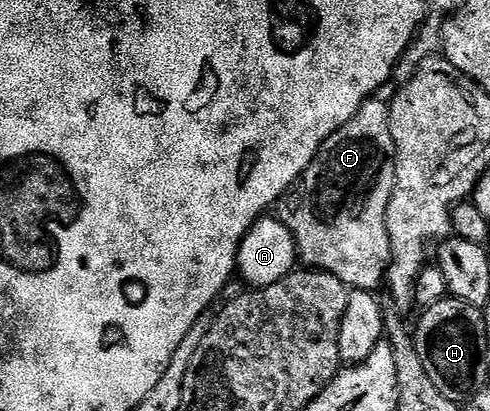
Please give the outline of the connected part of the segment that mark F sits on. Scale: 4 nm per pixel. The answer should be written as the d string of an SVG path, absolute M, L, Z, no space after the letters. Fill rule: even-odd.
M368 98L366 102L357 110L357 114L353 114L353 118L349 118L347 122L330 136L321 147L319 152L313 158L313 162L299 177L297 183L288 191L287 195L283 197L281 203L278 205L279 212L277 211L278 219L283 221L283 224L293 234L295 239L295 251L298 259L303 260L308 269L318 270L321 272L328 272L337 278L341 278L341 282L346 284L348 289L358 290L361 292L375 292L378 289L378 284L382 285L387 279L387 268L391 265L391 243L389 242L389 234L386 227L379 226L374 228L363 215L367 212L367 199L371 196L371 187L375 184L375 179L379 176L379 171L383 168L383 163L388 163L389 157L392 155L395 143L393 142L393 134L391 133L391 109L386 99L379 100L380 98Z

